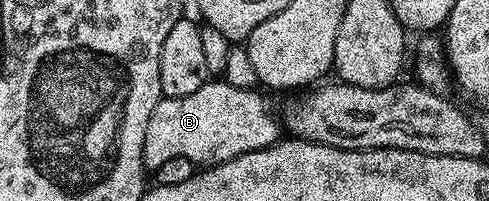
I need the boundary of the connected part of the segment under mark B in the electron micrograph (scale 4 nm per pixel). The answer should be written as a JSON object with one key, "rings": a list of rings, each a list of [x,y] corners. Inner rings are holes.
{"rings":[[[209,81],[194,89],[194,93],[186,93],[186,97],[162,97],[146,125],[145,168],[155,169],[162,161],[170,161],[170,157],[186,157],[201,168],[213,167],[277,142],[282,135],[281,120],[272,112],[271,101],[258,92]]]}

